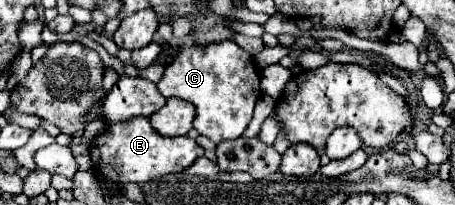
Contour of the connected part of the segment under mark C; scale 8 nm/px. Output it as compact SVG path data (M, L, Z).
M232 40L210 46L192 44L180 48L156 86L164 98L178 96L192 102L196 108L194 128L216 144L226 138L242 136L252 120L256 100L260 98L260 74L256 62Z

